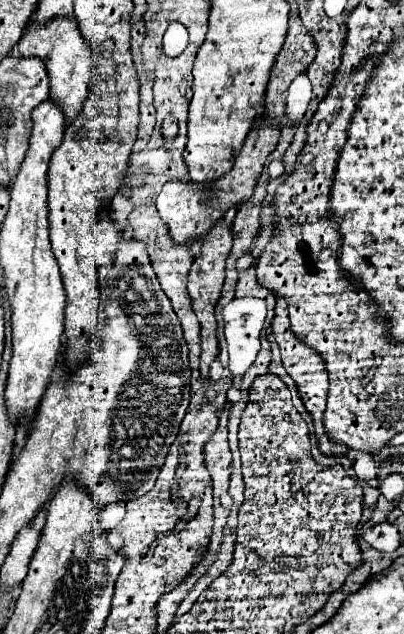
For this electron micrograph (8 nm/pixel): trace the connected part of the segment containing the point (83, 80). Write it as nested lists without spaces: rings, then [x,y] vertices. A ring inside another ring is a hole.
[[[58,17],[44,25],[36,25],[22,35],[18,49],[24,57],[40,57],[44,61],[50,79],[50,99],[62,109],[68,121],[74,121],[92,81],[92,49],[86,45],[76,21]]]

